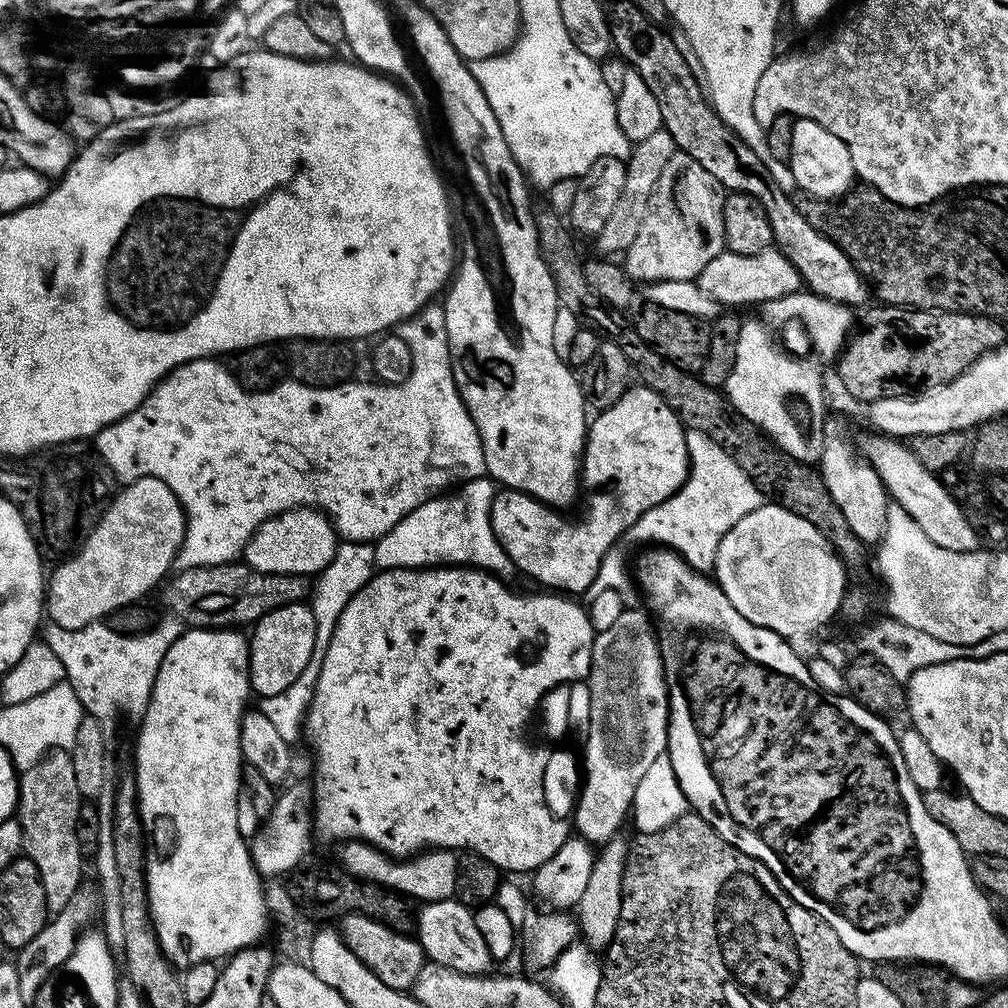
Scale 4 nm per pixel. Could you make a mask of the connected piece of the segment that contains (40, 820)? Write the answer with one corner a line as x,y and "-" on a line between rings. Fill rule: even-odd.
53,750
19,777
20,799
15,815
24,832
27,859
38,866
42,886
46,890
49,913
57,914
74,897
82,885
84,856
76,833
82,807
78,781
74,778
74,762
64,750

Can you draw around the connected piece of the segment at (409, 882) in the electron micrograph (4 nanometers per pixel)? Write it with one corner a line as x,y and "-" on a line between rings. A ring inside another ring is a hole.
346,840
339,845
339,867
350,873
354,878
377,884
399,894
401,897
413,896
419,902
433,900
451,900
456,895
458,882
457,853
446,848
428,848
416,853
415,856
397,858
388,856
381,850
368,844
365,840

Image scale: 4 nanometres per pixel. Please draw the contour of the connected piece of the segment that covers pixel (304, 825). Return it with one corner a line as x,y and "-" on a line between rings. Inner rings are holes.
300,784
289,792
281,791
276,797
274,810
270,818
261,823
256,833
250,837
248,853
252,856
252,864
261,878
280,876
288,872
308,852
314,841
314,825
312,822
312,805
314,792
311,787

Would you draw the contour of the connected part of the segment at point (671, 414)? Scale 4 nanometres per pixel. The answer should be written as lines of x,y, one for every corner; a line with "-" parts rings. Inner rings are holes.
629,386
622,394
622,398
618,398
618,402
614,402
614,406
605,408
595,413
594,419
588,424
588,439
584,441
584,455
582,457
582,488
588,491
588,505
584,508
580,520
576,520
571,524
564,517
563,511
557,510
542,500
535,500
529,496
527,492
518,492
515,490
500,490
492,499
492,509
490,510
490,522
494,534
500,539
500,544
506,550
506,554
514,563
521,573
525,572
528,576
533,576
540,584
545,584
545,589
555,590
560,594
576,594
572,592
588,592
592,587
594,578
600,569
600,563
604,561
606,553
613,551
616,539
620,535
627,533
634,522
638,522
638,518
642,514
646,514
646,510
650,510
654,506
658,506
662,502
666,502
666,498
670,498
679,488
684,485
688,477
688,432
684,424
680,421
678,413
673,410
670,405
663,400
660,395
650,388
643,386

